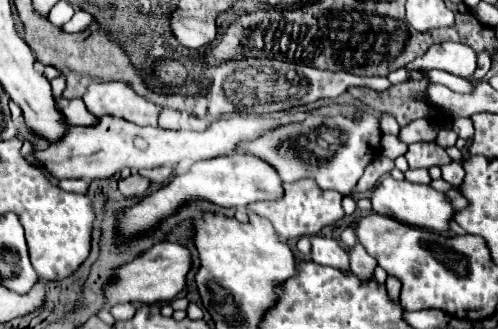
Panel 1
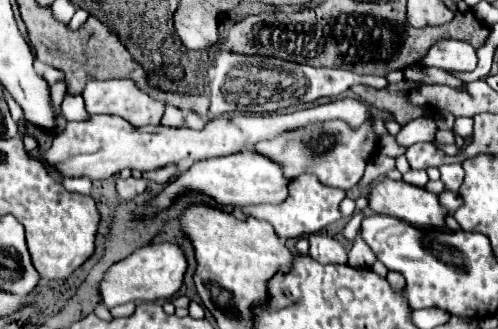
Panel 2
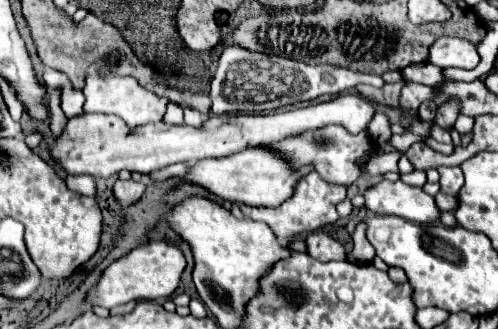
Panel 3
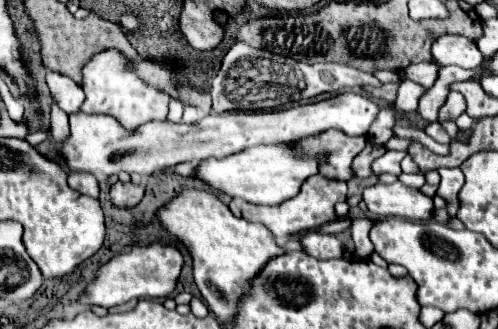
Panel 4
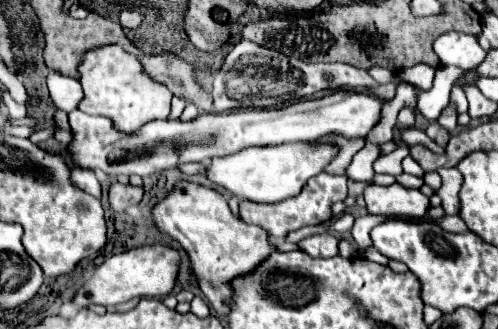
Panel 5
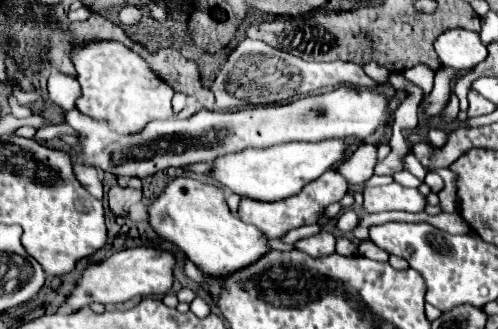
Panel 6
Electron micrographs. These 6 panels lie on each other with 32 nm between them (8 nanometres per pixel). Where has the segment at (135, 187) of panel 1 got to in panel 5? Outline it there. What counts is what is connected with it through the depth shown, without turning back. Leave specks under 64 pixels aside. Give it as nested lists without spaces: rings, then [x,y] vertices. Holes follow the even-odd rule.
[[[116,182],[116,184],[110,186],[110,192],[108,192],[108,196],[110,196],[110,206],[112,206],[116,212],[122,212],[122,210],[126,210],[128,206],[138,204],[138,202],[142,200],[142,194],[144,194],[142,188],[134,188],[134,186],[130,186],[130,184],[122,186],[122,184]]]

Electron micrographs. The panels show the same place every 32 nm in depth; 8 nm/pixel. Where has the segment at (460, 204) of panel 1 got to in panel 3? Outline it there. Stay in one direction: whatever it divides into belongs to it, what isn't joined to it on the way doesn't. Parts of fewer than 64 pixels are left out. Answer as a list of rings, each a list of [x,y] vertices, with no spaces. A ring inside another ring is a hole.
[[[441,192],[435,196],[435,201],[439,209],[445,211],[456,210],[459,204],[457,197],[448,196],[446,194],[442,194]]]

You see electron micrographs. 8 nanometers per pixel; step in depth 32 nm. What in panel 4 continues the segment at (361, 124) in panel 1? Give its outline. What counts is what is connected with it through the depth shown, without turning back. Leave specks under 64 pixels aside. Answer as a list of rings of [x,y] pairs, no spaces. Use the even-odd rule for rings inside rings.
[[[328,130],[314,138],[300,140],[300,142],[296,142],[296,146],[310,152],[310,156],[314,152],[320,152],[320,154],[326,152],[328,158],[320,166],[320,174],[348,182],[352,178],[350,164],[352,164],[354,156],[364,150],[366,136],[346,136],[340,130],[332,130],[332,132]]]

